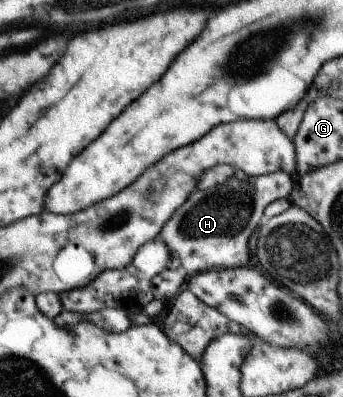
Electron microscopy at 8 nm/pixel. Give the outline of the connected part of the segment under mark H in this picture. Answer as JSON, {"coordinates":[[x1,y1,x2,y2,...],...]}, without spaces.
{"coordinates":[[278,171,260,177,247,176,243,182,232,177,228,182,214,188,199,189,190,195,185,204,165,224,158,239,162,239,169,246,174,260,186,269,190,278,214,269,250,266,250,244,248,244,250,236,256,232,256,226,260,224,270,204,278,199,288,199,295,185,296,180,290,173]]}

